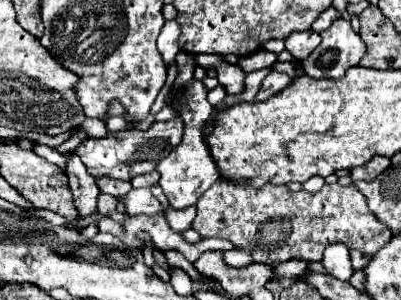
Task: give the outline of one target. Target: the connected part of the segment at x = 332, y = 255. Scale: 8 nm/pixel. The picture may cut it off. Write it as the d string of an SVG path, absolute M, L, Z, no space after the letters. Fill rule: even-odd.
M329 244L329 254L323 256L323 266L331 276L339 280L349 280L353 274L349 248L345 244Z

